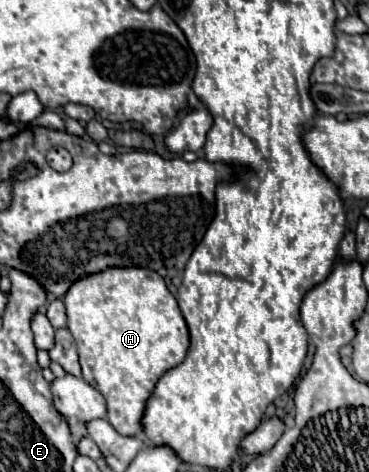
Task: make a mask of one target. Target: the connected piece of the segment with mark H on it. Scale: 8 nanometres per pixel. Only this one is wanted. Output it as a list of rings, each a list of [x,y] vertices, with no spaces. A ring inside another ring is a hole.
[[[112,267],[102,273],[88,275],[76,281],[68,289],[64,305],[68,313],[68,331],[72,333],[78,345],[82,377],[86,383],[90,383],[104,395],[108,403],[108,415],[106,415],[108,421],[120,435],[128,437],[144,435],[142,415],[146,409],[146,401],[154,391],[156,381],[168,369],[180,365],[190,347],[188,327],[174,295],[168,291],[164,279],[156,271],[142,267],[128,267],[128,269]]]

